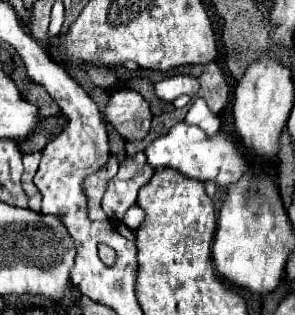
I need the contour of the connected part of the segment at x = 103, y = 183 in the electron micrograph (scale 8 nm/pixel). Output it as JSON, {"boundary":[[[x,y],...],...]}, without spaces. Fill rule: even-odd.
{"boundary":[[[111,155],[109,163],[99,173],[93,173],[93,175],[89,175],[85,179],[85,191],[87,191],[87,199],[89,199],[87,201],[87,205],[89,205],[89,219],[93,219],[93,221],[107,221],[107,215],[101,209],[101,197],[103,197],[103,193],[107,189],[109,179],[115,177],[117,167],[119,167],[119,163]]]}

